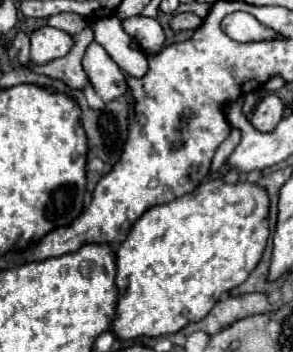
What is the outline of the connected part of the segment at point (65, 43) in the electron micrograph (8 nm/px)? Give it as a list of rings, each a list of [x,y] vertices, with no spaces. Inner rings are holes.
[[[39,27],[31,33],[31,63],[45,65],[53,59],[65,57],[75,45],[73,37],[53,27]]]

